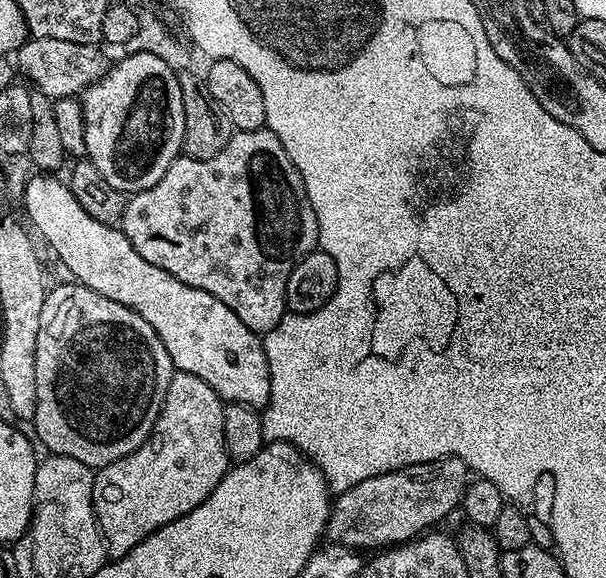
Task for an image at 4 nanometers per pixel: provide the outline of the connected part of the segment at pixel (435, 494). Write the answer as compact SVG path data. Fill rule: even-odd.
M447 456L446 459L427 461L419 465L407 465L403 469L395 469L391 473L383 473L379 477L367 477L367 481L359 481L351 489L340 492L332 500L329 513L327 539L330 544L339 547L377 547L373 549L388 549L394 545L407 543L411 539L424 535L436 525L440 519L445 519L454 510L458 510L462 495L471 482L471 472L463 461Z

